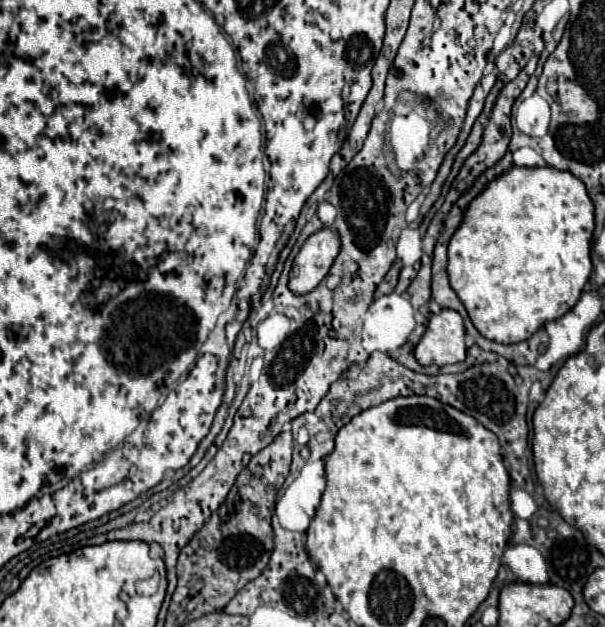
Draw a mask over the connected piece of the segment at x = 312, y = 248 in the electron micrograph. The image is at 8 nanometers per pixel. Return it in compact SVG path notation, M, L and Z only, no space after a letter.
M321 228L319 232L311 234L293 262L289 288L295 294L311 292L327 276L339 250L341 238L337 230Z

